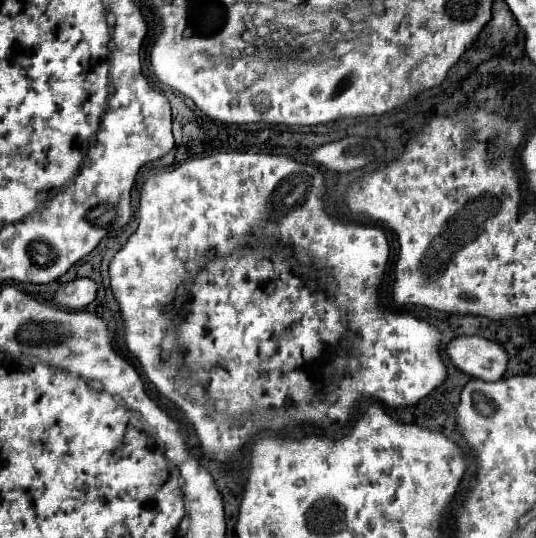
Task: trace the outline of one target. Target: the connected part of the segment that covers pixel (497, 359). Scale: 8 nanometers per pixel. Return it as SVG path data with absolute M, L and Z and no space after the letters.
M482 336L454 338L446 348L450 360L462 372L480 380L500 380L506 372L508 354L500 342Z

